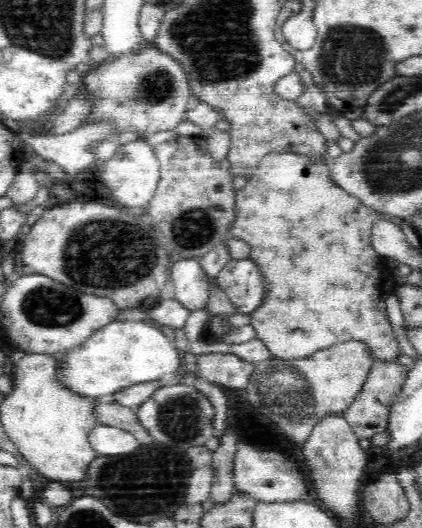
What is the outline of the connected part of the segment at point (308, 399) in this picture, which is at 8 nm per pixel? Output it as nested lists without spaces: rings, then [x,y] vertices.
[[[353,340],[323,348],[303,359],[284,360],[272,356],[254,365],[246,399],[256,413],[272,419],[290,443],[303,445],[313,432],[312,425],[328,414],[343,415],[352,405],[362,392],[374,360],[364,344]]]

